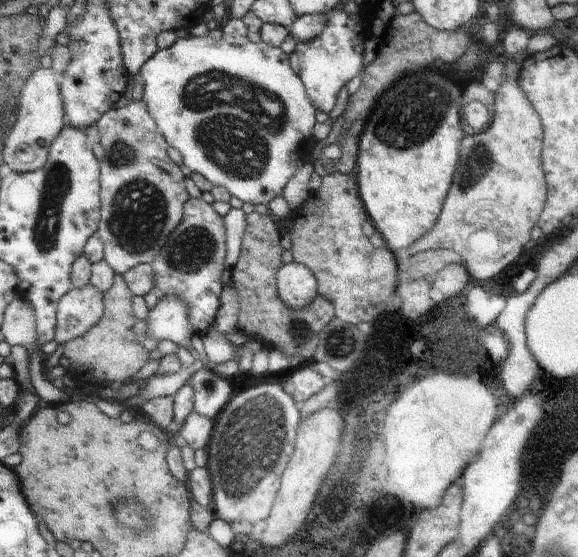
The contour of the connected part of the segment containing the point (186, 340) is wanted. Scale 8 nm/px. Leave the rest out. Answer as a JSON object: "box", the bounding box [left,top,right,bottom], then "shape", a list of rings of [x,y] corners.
{"box":[147,296,198,361],"shape":[[[161,296],[157,305],[148,313],[147,336],[160,340],[171,340],[177,346],[184,348],[196,361],[198,353],[194,351],[190,340],[194,335],[190,306],[182,296]]]}

